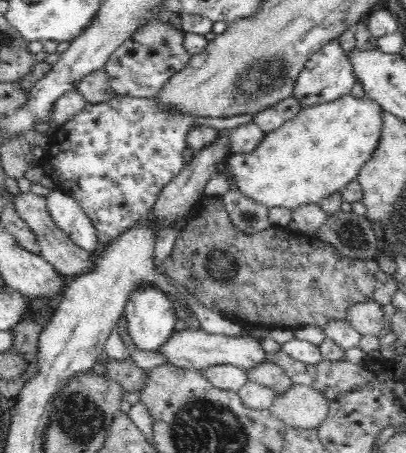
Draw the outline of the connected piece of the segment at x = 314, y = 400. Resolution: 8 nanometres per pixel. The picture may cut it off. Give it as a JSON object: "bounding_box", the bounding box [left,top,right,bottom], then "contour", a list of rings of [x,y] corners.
{"bounding_box":[271,383,329,429],"contour":[[[293,383],[283,395],[273,401],[271,411],[287,427],[319,429],[319,425],[329,415],[329,401],[315,387]]]}

